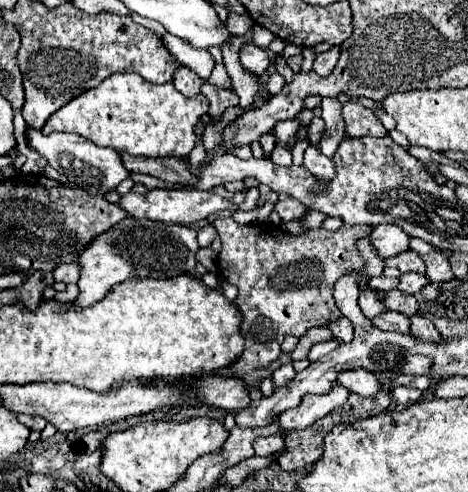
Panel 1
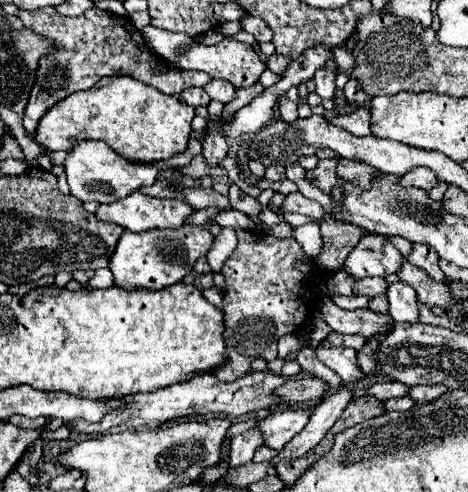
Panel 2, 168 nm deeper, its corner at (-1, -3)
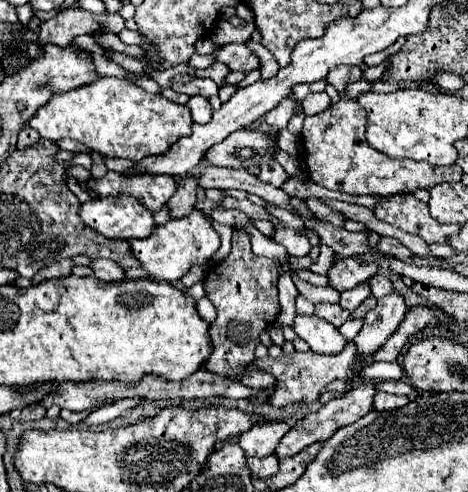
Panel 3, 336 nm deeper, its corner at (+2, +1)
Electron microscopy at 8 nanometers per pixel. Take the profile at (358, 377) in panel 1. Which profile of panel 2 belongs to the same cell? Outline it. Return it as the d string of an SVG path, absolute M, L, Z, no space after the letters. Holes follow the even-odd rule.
M319 343L315 347L315 351L317 351L317 359L321 363L325 363L329 369L333 369L343 379L343 385L357 383L365 377L363 373L359 373L355 349L351 349L351 347L323 347L323 343Z

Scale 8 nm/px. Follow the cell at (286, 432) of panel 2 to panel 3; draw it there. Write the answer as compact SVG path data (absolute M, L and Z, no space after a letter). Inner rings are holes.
M284 421L256 423L252 429L240 435L240 447L244 449L246 457L266 457L274 453L284 433L288 433L288 423Z

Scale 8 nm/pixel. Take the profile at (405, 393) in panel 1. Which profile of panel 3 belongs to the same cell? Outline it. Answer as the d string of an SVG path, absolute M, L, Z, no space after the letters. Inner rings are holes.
M376 393L374 397L374 407L378 411L390 411L390 409L398 409L404 407L408 403L408 397L400 397L400 395L392 395L392 393Z

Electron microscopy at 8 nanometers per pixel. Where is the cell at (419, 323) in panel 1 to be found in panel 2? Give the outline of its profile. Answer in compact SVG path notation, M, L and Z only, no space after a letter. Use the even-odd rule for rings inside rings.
M403 281L391 283L387 287L387 299L389 299L389 311L395 321L417 321L417 297L415 289Z

